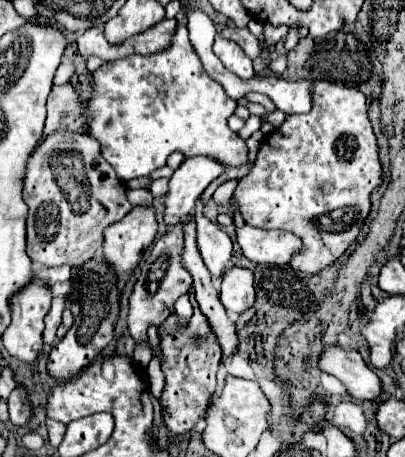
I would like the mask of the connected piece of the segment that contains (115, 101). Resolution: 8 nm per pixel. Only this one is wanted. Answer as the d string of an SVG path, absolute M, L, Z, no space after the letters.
M179 19L177 31L173 35L173 43L155 55L141 57L131 55L119 61L113 61L93 73L95 77L95 91L91 101L85 103L91 113L89 127L91 135L101 143L103 157L115 169L121 181L131 181L135 177L151 175L155 169L165 165L165 159L173 151L181 151L185 157L195 155L209 155L219 159L225 167L241 167L247 161L247 145L229 129L228 119L234 113L237 102L231 99L223 87L207 75L201 67L201 59L193 51L193 45L187 37L185 21Z

